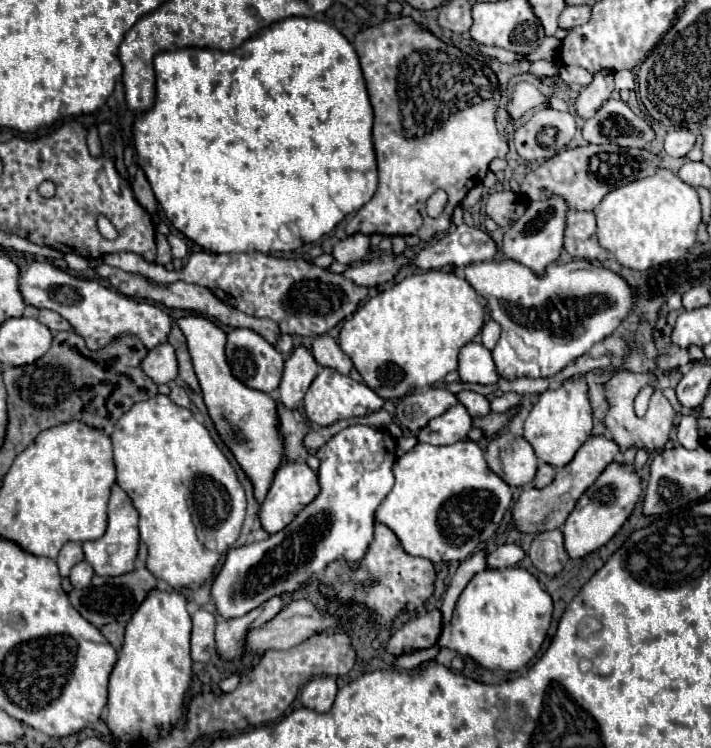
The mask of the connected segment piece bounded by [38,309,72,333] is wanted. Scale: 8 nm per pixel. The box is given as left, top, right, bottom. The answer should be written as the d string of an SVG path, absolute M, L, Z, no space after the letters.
M42 309L42 311L38 313L38 321L44 323L52 333L54 333L54 331L70 331L70 329L72 329L66 319L62 319L58 313L54 313L54 311L50 311L50 309Z

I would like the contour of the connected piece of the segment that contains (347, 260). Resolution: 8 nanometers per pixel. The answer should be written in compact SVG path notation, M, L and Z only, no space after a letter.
M356 233L356 235L350 235L338 241L332 249L332 257L344 265L352 265L352 263L368 259L370 257L370 237Z

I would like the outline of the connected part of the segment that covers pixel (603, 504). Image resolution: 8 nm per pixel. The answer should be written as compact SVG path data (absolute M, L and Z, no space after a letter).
M610 463L602 475L594 481L592 487L586 489L586 493L578 499L574 511L570 513L570 517L564 523L564 545L566 545L566 553L572 559L580 559L592 551L596 551L598 547L606 545L616 531L624 525L624 521L632 515L636 501L642 493L642 485L640 485L640 475L622 463Z

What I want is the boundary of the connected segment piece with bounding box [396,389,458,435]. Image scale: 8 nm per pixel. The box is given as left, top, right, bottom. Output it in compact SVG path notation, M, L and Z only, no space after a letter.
M426 389L406 395L396 411L396 421L410 429L414 435L428 425L430 419L446 413L450 407L458 405L458 397L448 389Z

